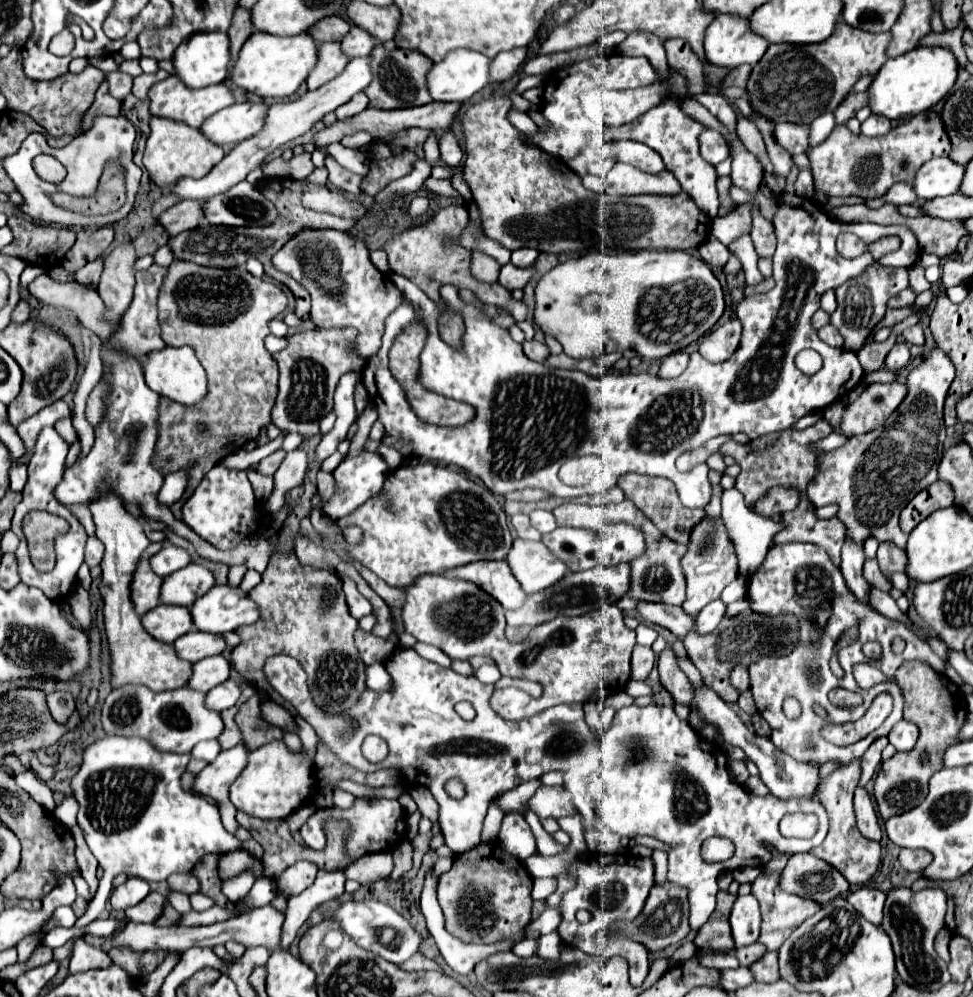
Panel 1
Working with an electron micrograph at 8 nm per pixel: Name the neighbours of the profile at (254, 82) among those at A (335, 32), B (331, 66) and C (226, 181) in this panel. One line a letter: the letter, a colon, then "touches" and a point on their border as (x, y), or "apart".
A: touches (312, 38)
B: touches (313, 64)
C: touches (280, 99)

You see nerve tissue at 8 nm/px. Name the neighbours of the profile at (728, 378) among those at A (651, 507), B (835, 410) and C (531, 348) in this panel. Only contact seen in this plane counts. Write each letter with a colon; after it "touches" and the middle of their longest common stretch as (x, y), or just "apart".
A: touches (672, 486)
B: touches (831, 404)
C: touches (529, 357)

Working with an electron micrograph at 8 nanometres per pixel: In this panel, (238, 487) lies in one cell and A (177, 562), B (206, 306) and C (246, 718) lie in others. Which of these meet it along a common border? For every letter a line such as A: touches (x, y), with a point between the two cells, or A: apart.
A: apart
B: touches (194, 489)
C: apart

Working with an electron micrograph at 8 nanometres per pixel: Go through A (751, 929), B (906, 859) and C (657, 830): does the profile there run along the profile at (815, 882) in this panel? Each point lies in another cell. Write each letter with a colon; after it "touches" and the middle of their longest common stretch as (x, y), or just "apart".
A: apart
B: apart
C: touches (799, 853)

